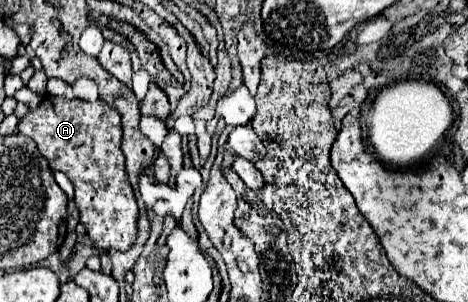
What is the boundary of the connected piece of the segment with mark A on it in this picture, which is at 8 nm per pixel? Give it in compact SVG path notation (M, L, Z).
M44 94L42 102L20 118L18 130L38 144L40 154L48 160L52 170L60 170L72 180L80 222L94 248L100 252L126 252L138 236L138 206L126 174L126 158L120 150L122 124L118 110L102 100L66 100L62 96Z

